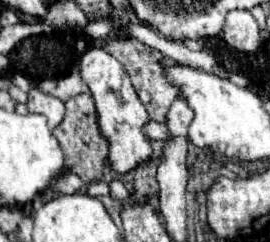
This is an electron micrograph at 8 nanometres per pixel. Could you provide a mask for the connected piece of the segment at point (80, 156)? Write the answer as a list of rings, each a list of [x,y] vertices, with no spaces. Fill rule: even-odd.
[[[79,94],[69,98],[65,106],[67,114],[63,122],[53,130],[53,136],[57,138],[65,156],[63,168],[77,174],[85,184],[99,182],[103,178],[103,168],[107,164],[107,144],[97,128],[97,112],[93,108],[93,98],[89,94]]]

